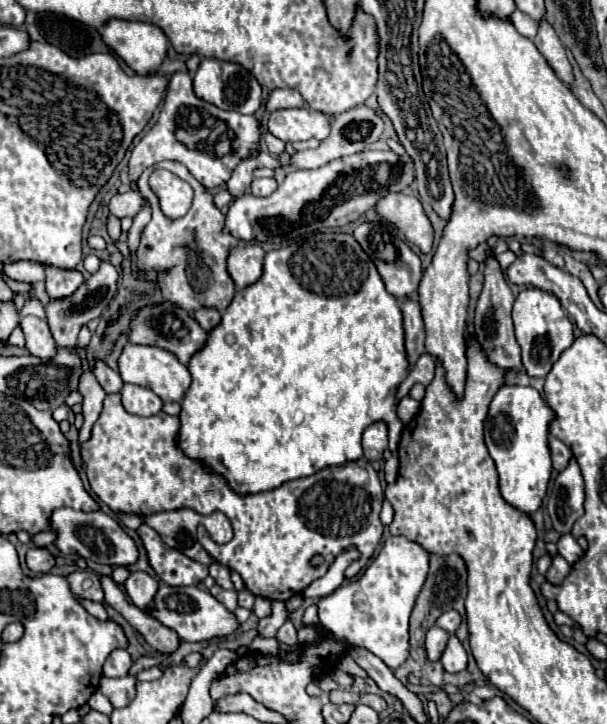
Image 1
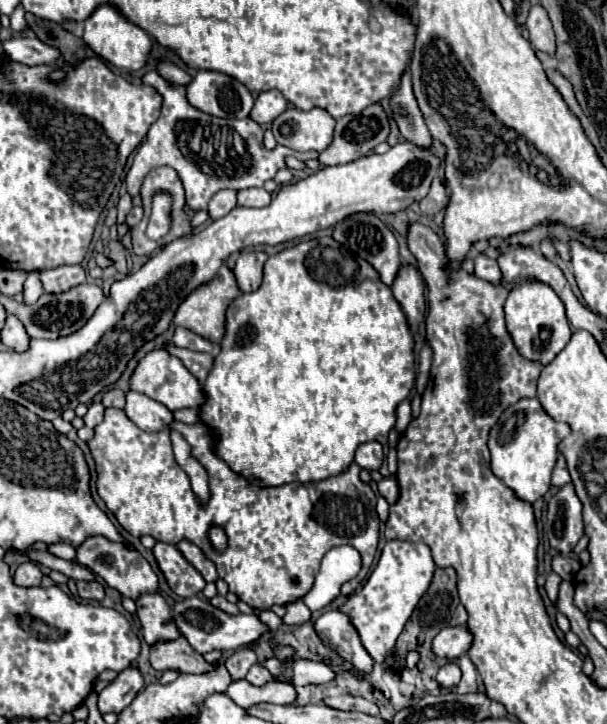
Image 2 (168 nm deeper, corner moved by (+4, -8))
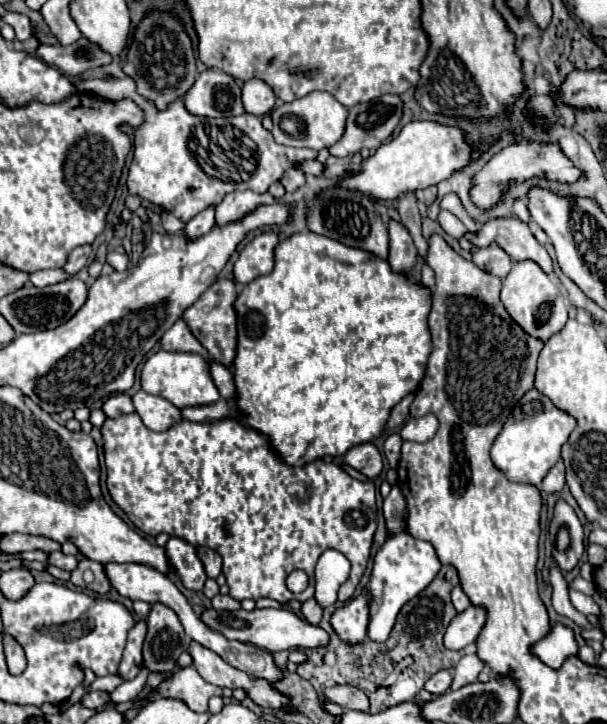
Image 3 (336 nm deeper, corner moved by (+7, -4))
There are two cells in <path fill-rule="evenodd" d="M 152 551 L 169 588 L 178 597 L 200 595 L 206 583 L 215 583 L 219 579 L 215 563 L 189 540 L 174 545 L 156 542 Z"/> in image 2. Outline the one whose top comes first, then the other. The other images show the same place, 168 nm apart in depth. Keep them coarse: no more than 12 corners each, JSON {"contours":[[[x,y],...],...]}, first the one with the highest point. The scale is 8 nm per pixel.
{"contours":[[[193,542],[174,545],[206,583],[219,579],[215,563]],[[175,545],[152,546],[169,588],[181,598],[200,595],[203,576]]]}

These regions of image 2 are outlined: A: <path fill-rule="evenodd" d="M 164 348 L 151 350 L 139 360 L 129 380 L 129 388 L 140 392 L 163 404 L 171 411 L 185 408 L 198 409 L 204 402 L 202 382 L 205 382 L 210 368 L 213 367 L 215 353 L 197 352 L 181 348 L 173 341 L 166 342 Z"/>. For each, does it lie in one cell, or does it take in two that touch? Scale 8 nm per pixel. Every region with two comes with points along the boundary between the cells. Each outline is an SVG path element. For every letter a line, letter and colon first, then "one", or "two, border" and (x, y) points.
A: two, border (163, 349), (174, 355), (201, 383)

